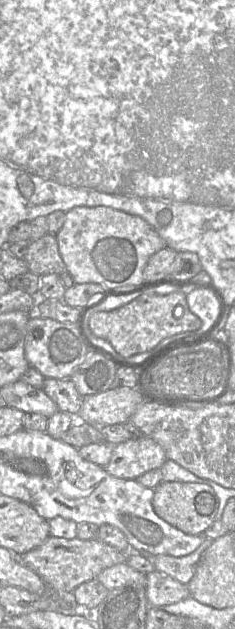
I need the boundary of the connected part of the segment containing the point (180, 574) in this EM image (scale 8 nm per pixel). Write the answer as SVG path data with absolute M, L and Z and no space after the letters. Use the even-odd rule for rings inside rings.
M205 538L200 546L191 554L174 557L170 555L148 556L155 570L171 576L182 584L187 585L194 576L195 568L205 550L211 545L212 540Z

